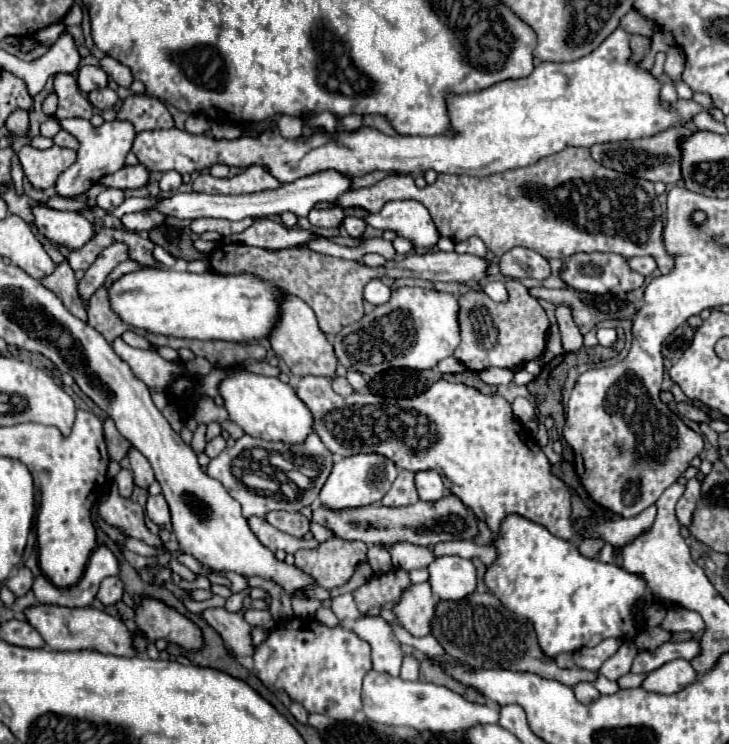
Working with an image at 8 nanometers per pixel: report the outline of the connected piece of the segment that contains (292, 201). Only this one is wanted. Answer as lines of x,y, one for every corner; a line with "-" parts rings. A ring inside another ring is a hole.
322,171
322,173
310,175
310,177
296,179
294,183
284,183
274,191
260,191
260,193
250,193
250,195
208,195
208,193
196,193
196,191
188,191
188,193
178,191
174,195
160,197
158,203
154,205
154,209
164,213
164,215
172,215
172,217
180,217
180,219
216,217
216,219
238,221
244,217
262,219
262,217
270,217
270,215
280,215
284,211
306,217
308,211
316,203
322,203
322,201
334,203
346,189
350,189
350,183
352,181
338,171

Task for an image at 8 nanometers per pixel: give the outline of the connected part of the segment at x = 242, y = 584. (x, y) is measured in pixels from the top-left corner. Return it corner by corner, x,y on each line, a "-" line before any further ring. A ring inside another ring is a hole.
219,571
218,574
230,580
232,593
241,592
249,586
248,580
240,574
231,571

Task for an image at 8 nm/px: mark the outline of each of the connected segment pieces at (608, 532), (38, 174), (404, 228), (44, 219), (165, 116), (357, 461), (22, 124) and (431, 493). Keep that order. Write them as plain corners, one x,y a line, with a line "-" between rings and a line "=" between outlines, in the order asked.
648,507
646,511
642,511
636,517
630,519
618,519
618,521
598,521
594,525
590,525
590,535
594,537
602,537
604,541
608,541
614,547
614,557
618,567
622,567
622,547
632,543
636,537
640,537
642,533
650,531
652,523
656,517
656,507
=
26,145
26,151
20,151
18,157
20,157
20,165
22,165
26,177
30,179
30,183
38,189
46,189
56,183
58,175
62,175
62,171
66,171
66,167
70,167
74,163
76,151
58,147
58,145
54,145
46,151
40,151
40,149
=
412,199
386,203
380,213
368,215
366,223
376,229
392,229
414,247
432,247
440,237
428,209
=
34,203
32,215
38,233
50,239
54,245
80,249
94,235
94,227
82,211
58,211
44,203
=
130,95
128,99
124,99
118,119
126,119
134,123
136,131
174,127
172,115
168,113
166,105
160,99
146,97
146,95
=
360,453
360,455
344,457
334,463
334,469
332,469
328,481
324,483
318,501
320,501
320,505
324,505
332,511
342,511
342,509
350,509
350,507
366,507
370,503
378,503
386,495
392,481
396,479
396,475
398,475
396,465
382,455
=
14,111
8,119
6,119
6,127
8,131
14,135
14,137
24,137
28,135
28,129
30,129
30,121
28,121
28,111
=
422,471
416,473
416,489
422,501
428,503
436,503
438,499
442,499
446,495
442,477
436,471

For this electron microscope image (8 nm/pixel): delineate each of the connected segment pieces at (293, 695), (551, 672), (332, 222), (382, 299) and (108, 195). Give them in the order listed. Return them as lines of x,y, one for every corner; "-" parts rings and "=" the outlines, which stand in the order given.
288,619
268,633
266,641
254,649
252,659
252,673
270,691
288,693
288,697
296,703
302,703
308,713
326,713
334,721
352,721
354,715
362,709
362,679
372,669
370,645
342,625
326,627
318,619
=
474,593
472,597
466,597
456,603
454,601
438,603
432,621
432,635
452,657
462,659
472,667
528,671
540,677
556,679
568,687
574,687
580,681
594,683
598,679
598,673
594,671
556,667
554,659
550,659
538,647
538,639
534,635
534,627
530,627
530,621
522,619
522,615
506,611
506,607
502,607
502,601
494,593
=
326,207
326,209
312,209
308,215
308,221
314,227
340,227
344,219
344,213
340,207
=
372,279
366,287
364,287
364,299
372,305
382,305
390,299
392,289
388,285
384,285
380,279
=
104,189
100,195
98,195
98,207
106,209
106,211
114,211
118,205
122,205
124,201
124,191
122,189

